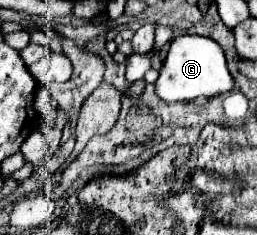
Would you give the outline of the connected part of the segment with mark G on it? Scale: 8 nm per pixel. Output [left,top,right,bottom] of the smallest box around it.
[156,35,234,103]

